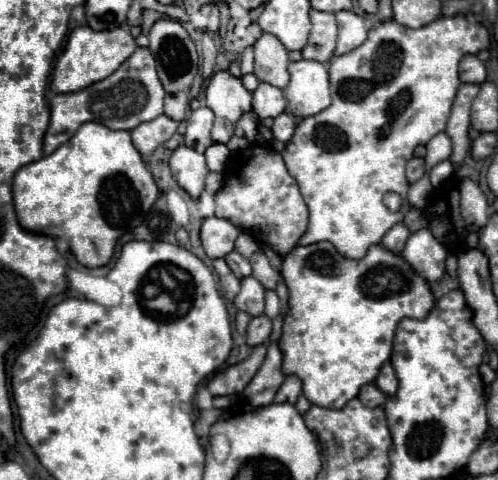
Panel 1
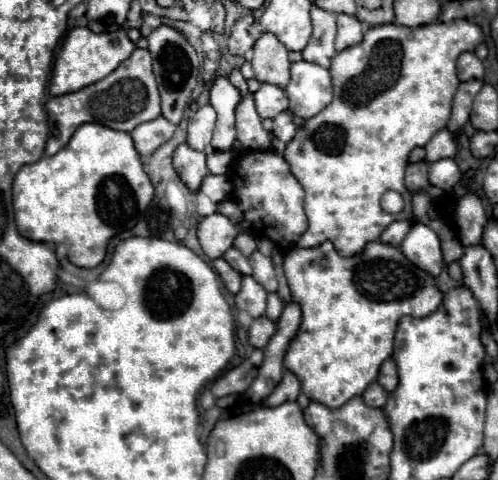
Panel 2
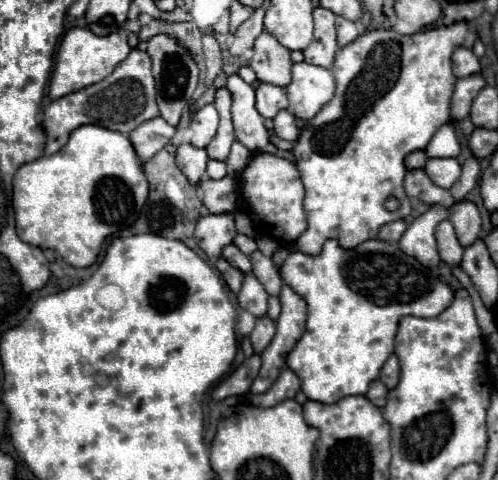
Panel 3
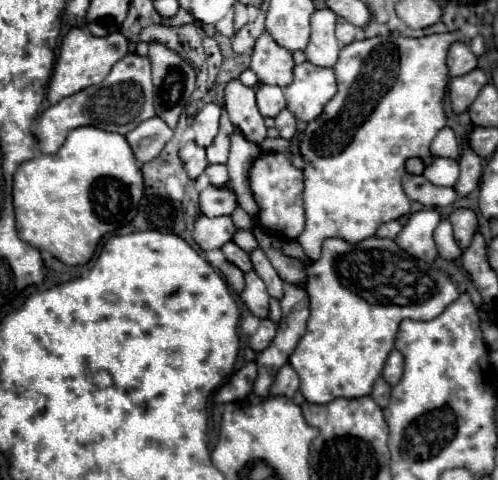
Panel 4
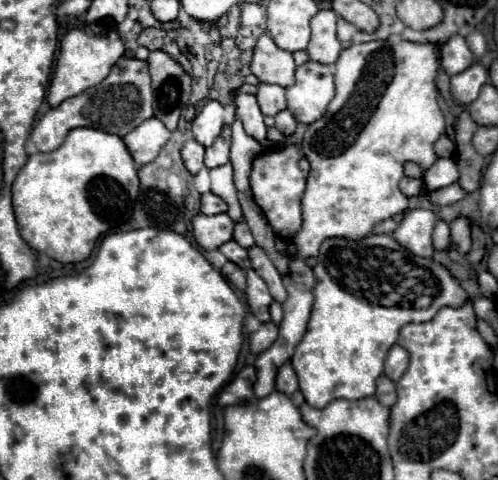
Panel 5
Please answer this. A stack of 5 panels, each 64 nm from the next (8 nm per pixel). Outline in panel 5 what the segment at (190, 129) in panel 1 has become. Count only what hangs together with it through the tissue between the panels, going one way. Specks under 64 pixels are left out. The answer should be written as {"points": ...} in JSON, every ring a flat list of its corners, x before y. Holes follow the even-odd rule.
{"points":[[210,100,192,120,192,132,196,142,200,142,202,146,212,146,212,142,216,140,216,136,220,134,222,126,226,124,226,110,220,102]]}

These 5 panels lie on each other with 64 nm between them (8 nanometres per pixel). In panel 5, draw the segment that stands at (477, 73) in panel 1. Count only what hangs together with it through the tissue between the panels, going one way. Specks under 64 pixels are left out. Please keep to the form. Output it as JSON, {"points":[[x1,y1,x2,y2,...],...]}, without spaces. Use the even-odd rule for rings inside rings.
{"points":[[456,34,456,36,448,38,442,44,440,62,442,62,442,68,446,70,446,74,448,76,454,76,454,74,460,74,460,72,468,70,476,62,476,58,470,52,466,40,460,34]]}

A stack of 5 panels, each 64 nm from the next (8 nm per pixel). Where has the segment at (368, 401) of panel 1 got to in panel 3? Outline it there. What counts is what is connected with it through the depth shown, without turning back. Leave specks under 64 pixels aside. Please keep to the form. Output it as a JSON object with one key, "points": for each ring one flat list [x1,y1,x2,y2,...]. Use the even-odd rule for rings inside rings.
{"points":[[374,380,370,384,370,390,366,392,366,398,372,400,372,404,376,404,376,406,384,406,386,404,386,394,388,394,388,388,380,380]]}

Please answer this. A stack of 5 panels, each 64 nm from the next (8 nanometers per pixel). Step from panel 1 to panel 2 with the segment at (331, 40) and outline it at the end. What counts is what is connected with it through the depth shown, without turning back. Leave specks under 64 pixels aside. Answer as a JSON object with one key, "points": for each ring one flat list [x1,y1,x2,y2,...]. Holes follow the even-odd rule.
{"points":[[312,8,310,12,312,16,312,36,308,46,302,50,304,60,320,64,324,68,330,66,336,50,334,50,334,38,336,38,336,14,320,10,320,8]]}

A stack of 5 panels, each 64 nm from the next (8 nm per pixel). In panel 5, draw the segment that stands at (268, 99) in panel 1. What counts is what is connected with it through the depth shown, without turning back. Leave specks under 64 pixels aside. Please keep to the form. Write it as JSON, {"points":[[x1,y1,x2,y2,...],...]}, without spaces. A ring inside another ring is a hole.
{"points":[[258,84,258,94,256,100,260,104,262,114,266,116,276,116,286,108,286,98,284,98,284,88,282,86,272,86,272,84]]}

